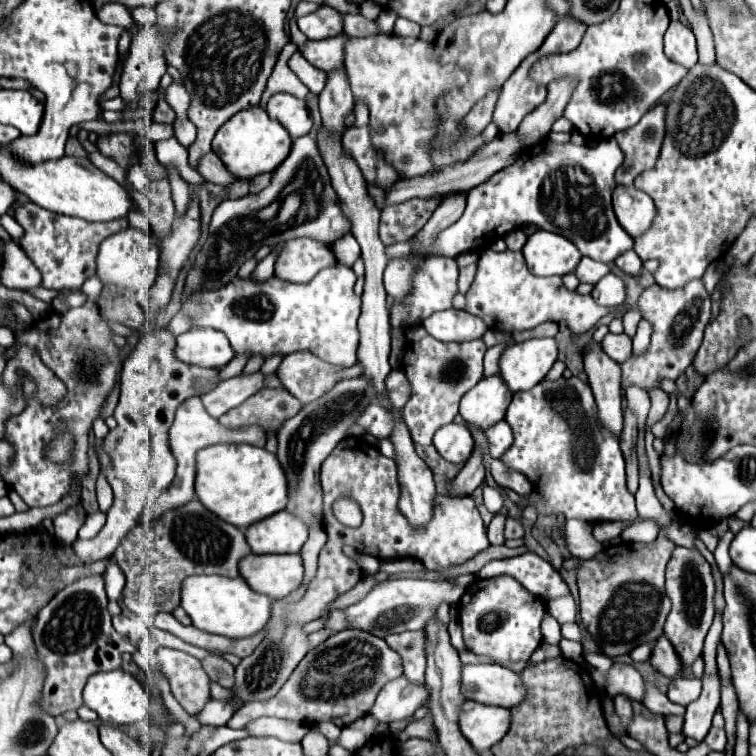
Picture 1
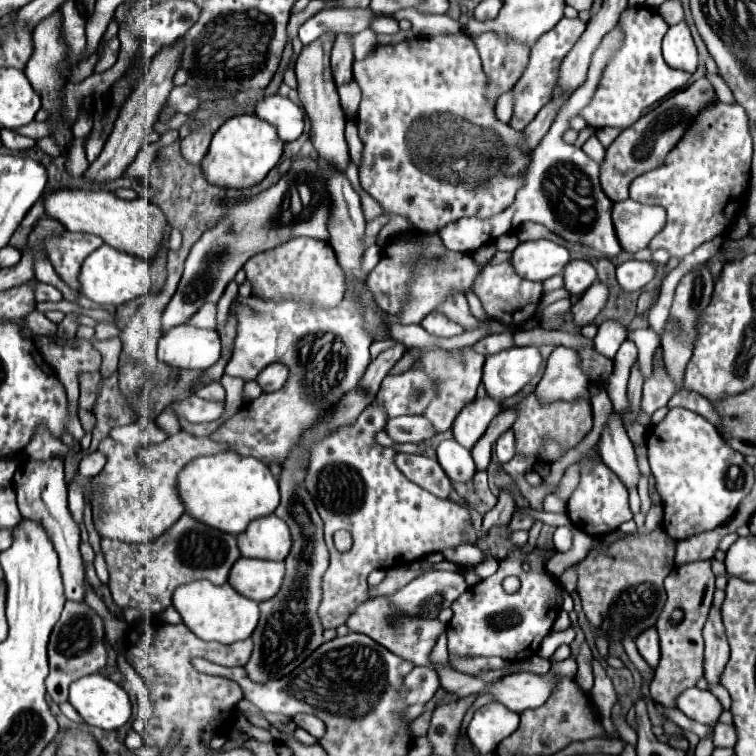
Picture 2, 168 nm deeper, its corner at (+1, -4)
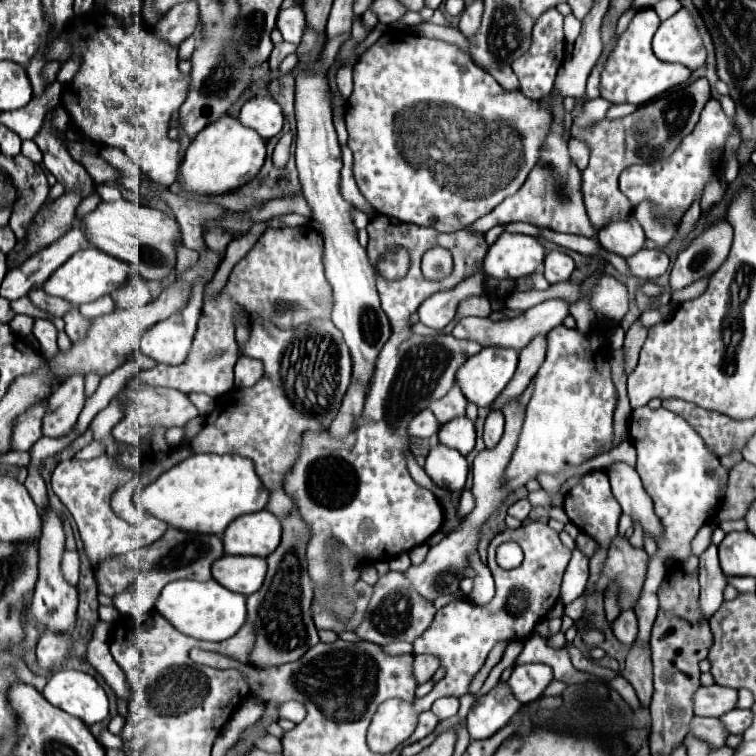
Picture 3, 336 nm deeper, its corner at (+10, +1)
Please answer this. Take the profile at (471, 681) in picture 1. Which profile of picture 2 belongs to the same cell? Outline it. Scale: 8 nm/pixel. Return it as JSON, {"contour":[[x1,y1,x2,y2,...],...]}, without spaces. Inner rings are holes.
{"contour":[[572,658,552,662,552,668,546,674,518,672,504,676,486,692,494,694,496,702,504,704,508,710,520,714,528,708,542,706,550,696,550,690,554,690,554,684,566,676,576,676,576,662]]}

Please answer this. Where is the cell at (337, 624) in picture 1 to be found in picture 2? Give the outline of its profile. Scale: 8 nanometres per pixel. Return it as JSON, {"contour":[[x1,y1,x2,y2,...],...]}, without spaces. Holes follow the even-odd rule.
{"contour":[[378,596,378,598,372,598,368,600,366,604,358,606,352,616,348,618,346,626,352,630,352,632,358,632,358,634,366,634,370,636,372,640,376,640,378,644,382,644,384,648,388,648,390,652,394,652,396,656,404,658,404,660,410,660,414,662,416,666,428,666,432,668,428,656,434,648,434,642,438,640,438,636,446,630,446,624,442,624,438,618,434,620,426,620,426,618,410,618,402,612,398,612,398,608,394,604,390,604,388,596]]}

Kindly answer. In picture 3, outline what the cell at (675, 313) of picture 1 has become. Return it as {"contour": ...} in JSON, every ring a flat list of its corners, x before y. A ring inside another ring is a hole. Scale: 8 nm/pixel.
{"contour":[[727,221,707,227,687,249,679,253,669,279,671,293,695,283,711,271,717,271,729,255,731,241,733,227]]}

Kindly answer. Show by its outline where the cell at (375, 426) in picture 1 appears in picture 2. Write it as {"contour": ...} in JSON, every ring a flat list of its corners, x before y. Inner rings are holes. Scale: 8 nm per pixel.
{"contour":[[398,416,388,420,386,424,386,432,390,434,390,438,394,438,396,442,424,442,430,440,432,436,436,436,434,426,430,426,430,420,424,420,424,416]]}

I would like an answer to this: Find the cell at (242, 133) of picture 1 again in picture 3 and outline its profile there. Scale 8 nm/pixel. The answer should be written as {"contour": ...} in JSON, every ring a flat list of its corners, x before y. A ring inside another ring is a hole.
{"contour":[[223,115,191,141,183,163,179,165,179,181,189,193,223,195,249,183,261,171,263,161,265,139,255,129,245,127,239,119]]}

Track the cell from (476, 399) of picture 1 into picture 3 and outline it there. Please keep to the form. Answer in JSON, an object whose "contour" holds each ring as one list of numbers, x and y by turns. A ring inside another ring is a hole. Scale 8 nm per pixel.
{"contour":[[455,417,439,429,439,443,449,445,463,455,467,455,475,447,475,423,467,417]]}

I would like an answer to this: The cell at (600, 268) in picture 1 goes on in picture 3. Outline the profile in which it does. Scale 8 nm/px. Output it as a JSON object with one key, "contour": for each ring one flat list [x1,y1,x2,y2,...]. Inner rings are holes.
{"contour":[[549,251,545,255,545,279,553,285,553,283,561,283,561,281,569,281,571,273,575,271,575,261,561,251]]}

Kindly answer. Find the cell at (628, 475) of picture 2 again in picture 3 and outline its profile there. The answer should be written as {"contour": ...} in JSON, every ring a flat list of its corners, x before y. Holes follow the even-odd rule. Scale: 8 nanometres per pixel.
{"contour":[[617,461,607,467,607,475,613,495,619,501,623,513,631,515,633,521,639,521,643,525,643,531,651,533,657,539,657,535,661,533,661,523,653,513,653,501,645,493,637,471,627,463]]}

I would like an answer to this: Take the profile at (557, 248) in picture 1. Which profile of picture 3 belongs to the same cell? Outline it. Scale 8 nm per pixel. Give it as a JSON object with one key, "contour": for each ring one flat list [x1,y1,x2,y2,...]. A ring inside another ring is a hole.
{"contour":[[505,235,489,247,483,259,483,273,495,279,519,279,543,269,545,247,531,235]]}

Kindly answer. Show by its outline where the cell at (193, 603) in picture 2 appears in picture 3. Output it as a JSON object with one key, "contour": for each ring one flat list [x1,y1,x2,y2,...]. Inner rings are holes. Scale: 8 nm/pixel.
{"contour":[[209,579,205,583,199,583,199,581,173,581,173,583,163,587,155,607,157,607,157,611,161,615,165,615,165,619,169,619,173,623,173,627,177,627,177,631,181,631,181,633,185,633,185,635,189,635,193,639,225,641,229,637,233,637,241,629,241,625,245,623,245,597,225,589,215,579]]}

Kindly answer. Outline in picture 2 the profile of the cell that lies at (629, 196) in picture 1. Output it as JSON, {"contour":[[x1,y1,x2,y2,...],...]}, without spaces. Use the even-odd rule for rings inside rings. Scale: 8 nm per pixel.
{"contour":[[628,198,612,206,612,222,624,252,634,254,648,248,650,240,664,226,666,212,660,206,646,206]]}

